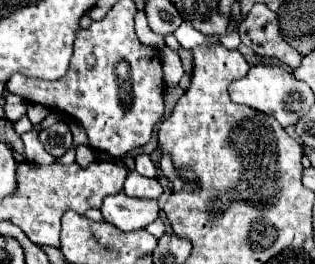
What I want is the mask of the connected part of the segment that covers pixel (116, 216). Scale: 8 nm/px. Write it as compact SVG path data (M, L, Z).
M119 192L103 200L101 212L107 222L117 226L119 230L129 232L129 230L145 228L147 224L157 220L159 208L157 208L157 200L139 200L127 196L125 192Z

